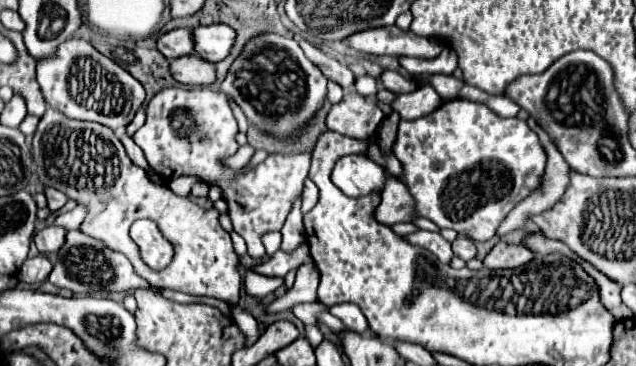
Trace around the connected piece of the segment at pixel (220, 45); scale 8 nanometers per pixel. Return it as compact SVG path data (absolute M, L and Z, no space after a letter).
M228 24L200 26L192 32L194 32L194 40L196 40L194 50L198 52L198 56L202 56L204 60L210 60L210 62L224 60L236 42L236 30L230 28Z

